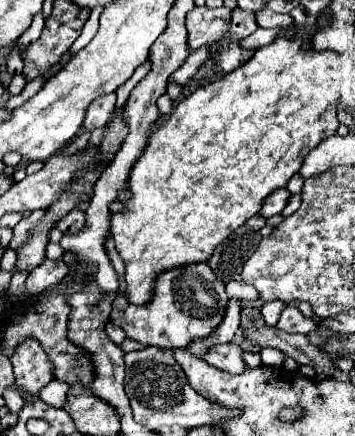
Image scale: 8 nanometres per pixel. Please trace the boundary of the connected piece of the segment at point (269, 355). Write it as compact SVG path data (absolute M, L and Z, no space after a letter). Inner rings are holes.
M265 347L260 352L260 357L262 364L270 367L281 367L286 358L285 354L272 347Z

